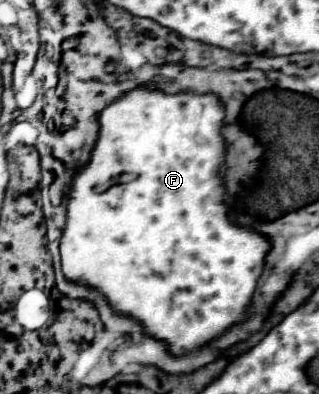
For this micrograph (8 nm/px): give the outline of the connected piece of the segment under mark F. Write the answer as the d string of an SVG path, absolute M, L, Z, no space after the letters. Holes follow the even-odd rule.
M137 86L129 92L125 92L123 96L119 96L117 100L113 100L111 104L107 104L99 112L99 134L97 134L97 142L91 150L91 158L87 164L83 164L75 170L75 174L71 178L71 186L65 194L67 222L63 228L61 242L59 242L61 270L63 270L65 280L73 282L73 284L89 286L89 288L101 292L117 314L129 316L135 322L139 322L143 326L143 332L155 340L165 342L169 354L173 354L173 356L183 356L183 354L195 352L195 350L207 346L211 340L225 334L225 330L229 330L235 324L239 324L241 320L245 320L247 308L253 302L257 280L265 266L265 256L271 250L271 242L265 234L237 226L229 220L229 206L225 202L225 180L215 180L215 170L217 172L221 170L221 166L225 164L225 152L227 152L227 142L223 138L223 122L225 122L225 106L217 98L217 94L201 94L201 96L191 94L191 92L165 94L161 88ZM181 122L187 122L187 126L183 130L181 130ZM123 172L133 172L135 178L125 184L111 182L111 180L117 180Z

